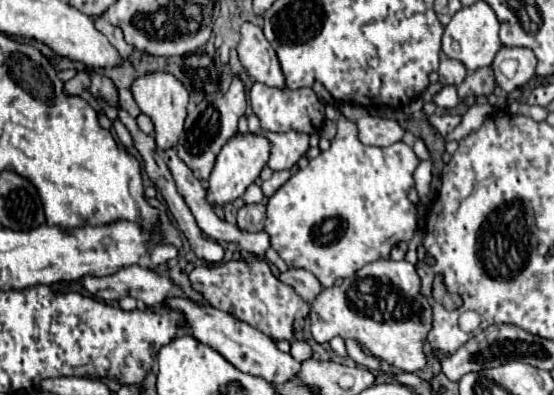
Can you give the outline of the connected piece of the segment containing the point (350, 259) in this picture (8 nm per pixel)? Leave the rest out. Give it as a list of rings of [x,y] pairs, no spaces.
[[[339,115],[337,135],[329,151],[321,151],[305,169],[297,169],[291,179],[269,197],[265,231],[271,235],[271,247],[289,269],[301,267],[311,271],[323,287],[331,287],[335,277],[351,277],[363,265],[387,259],[391,249],[401,241],[411,241],[417,229],[415,205],[407,197],[407,191],[415,185],[413,171],[417,165],[419,157],[403,141],[389,147],[367,147],[357,137],[357,125]]]

